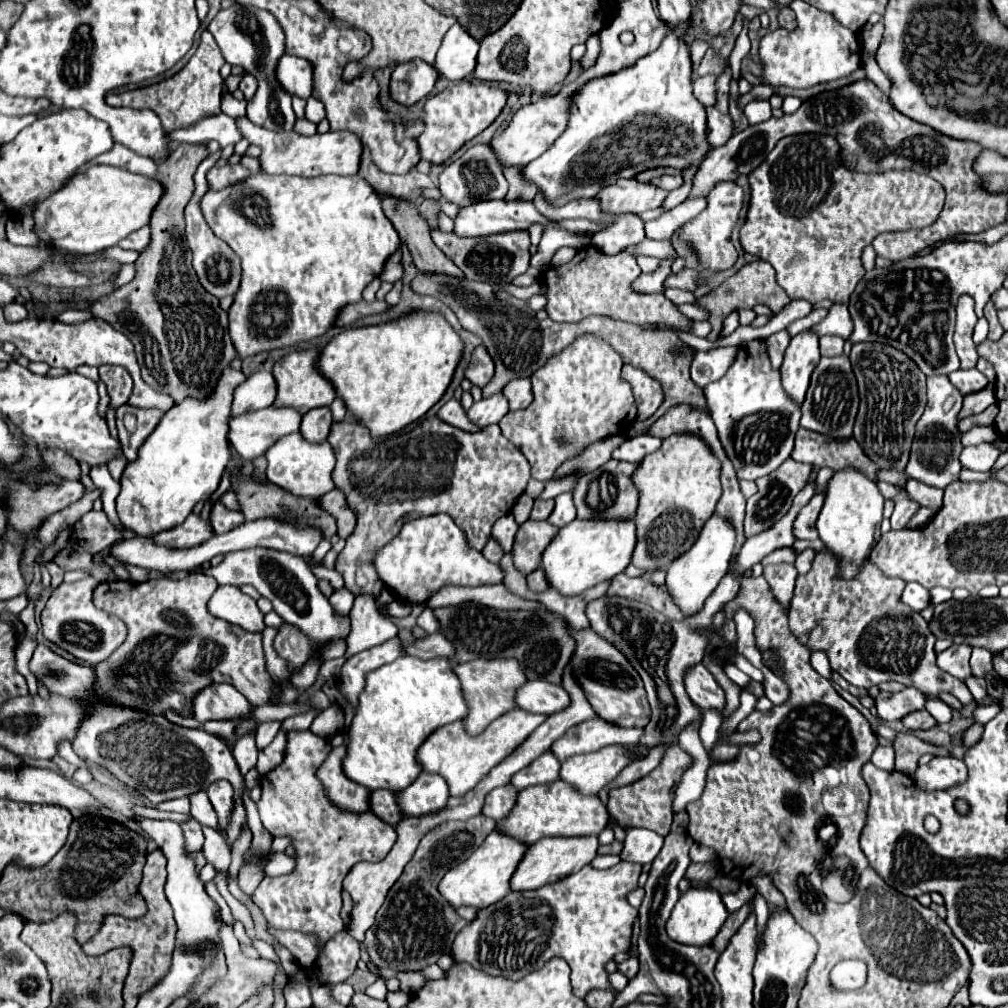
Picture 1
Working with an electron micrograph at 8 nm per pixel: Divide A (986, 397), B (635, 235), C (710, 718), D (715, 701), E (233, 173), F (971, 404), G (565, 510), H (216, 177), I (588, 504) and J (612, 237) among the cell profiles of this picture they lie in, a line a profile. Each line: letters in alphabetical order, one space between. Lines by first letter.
A F
B J
C
D
E H
G
I

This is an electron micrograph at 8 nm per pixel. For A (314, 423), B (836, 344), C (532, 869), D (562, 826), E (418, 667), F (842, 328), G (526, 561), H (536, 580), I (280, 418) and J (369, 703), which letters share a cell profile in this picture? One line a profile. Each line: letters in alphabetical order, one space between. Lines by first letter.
A
B
C
D
E J
F
G
H
I

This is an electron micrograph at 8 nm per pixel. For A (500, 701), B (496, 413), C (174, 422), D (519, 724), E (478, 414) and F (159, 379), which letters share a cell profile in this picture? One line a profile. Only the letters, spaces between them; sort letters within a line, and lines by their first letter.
A
B E
C
D
F

